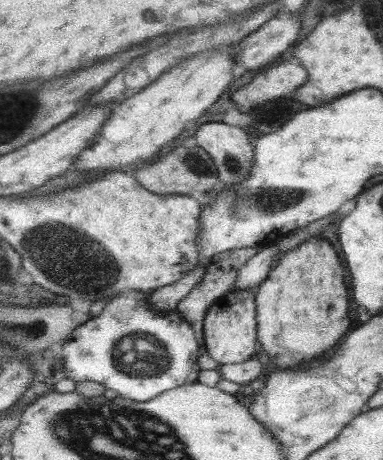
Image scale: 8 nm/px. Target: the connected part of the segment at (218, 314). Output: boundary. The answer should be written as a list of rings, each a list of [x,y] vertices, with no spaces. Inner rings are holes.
[[[252,289],[231,291],[212,305],[204,321],[205,347],[219,366],[246,362],[259,350],[256,340],[256,292]]]

